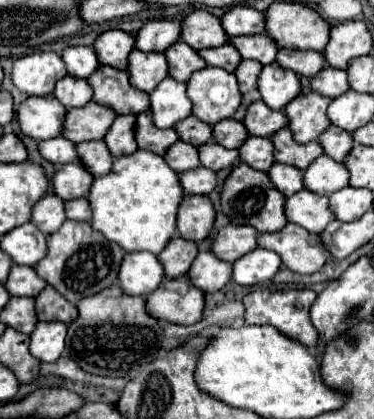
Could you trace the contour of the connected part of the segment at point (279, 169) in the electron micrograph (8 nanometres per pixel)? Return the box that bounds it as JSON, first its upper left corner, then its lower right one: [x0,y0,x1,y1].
[269,163,305,197]

